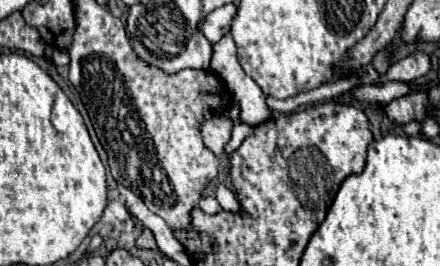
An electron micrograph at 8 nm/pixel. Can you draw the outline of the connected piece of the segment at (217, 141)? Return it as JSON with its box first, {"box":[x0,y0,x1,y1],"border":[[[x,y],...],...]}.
{"box":[199,116,231,156],"border":[[[215,116],[215,118],[209,118],[207,122],[203,122],[203,126],[199,128],[201,130],[201,138],[203,138],[203,144],[215,154],[215,156],[221,156],[223,154],[223,148],[225,144],[229,142],[229,136],[231,136],[231,120],[223,118],[223,116]]]}

